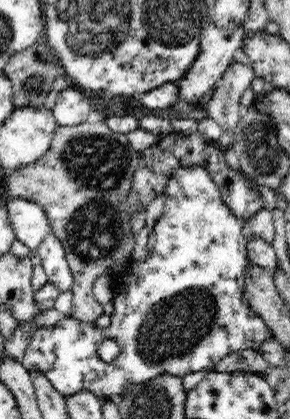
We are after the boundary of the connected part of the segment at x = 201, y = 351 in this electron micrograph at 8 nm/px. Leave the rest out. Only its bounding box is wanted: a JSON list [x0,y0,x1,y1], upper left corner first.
[19,164,273,403]

